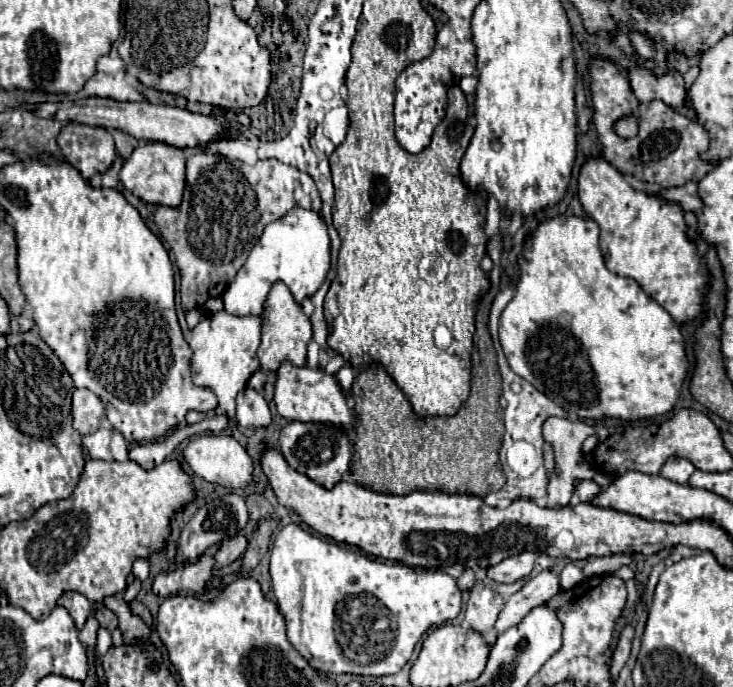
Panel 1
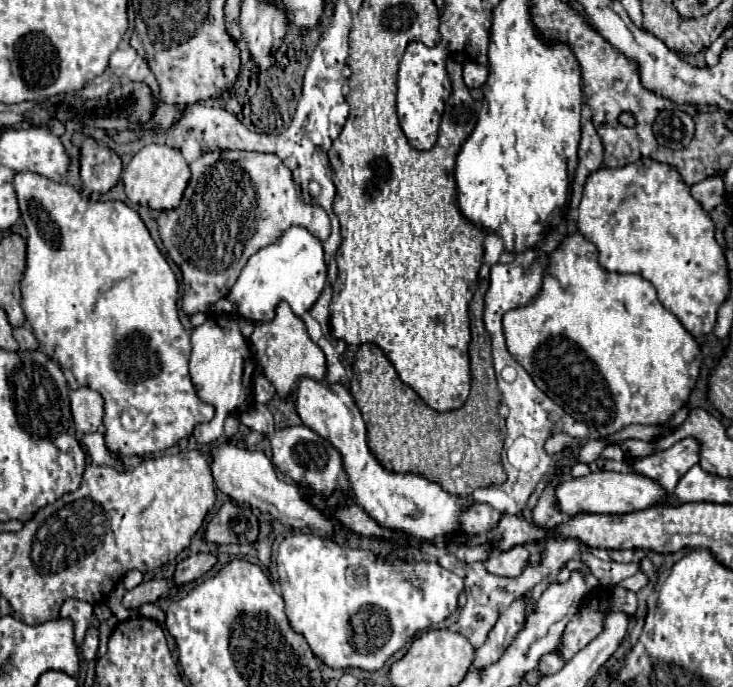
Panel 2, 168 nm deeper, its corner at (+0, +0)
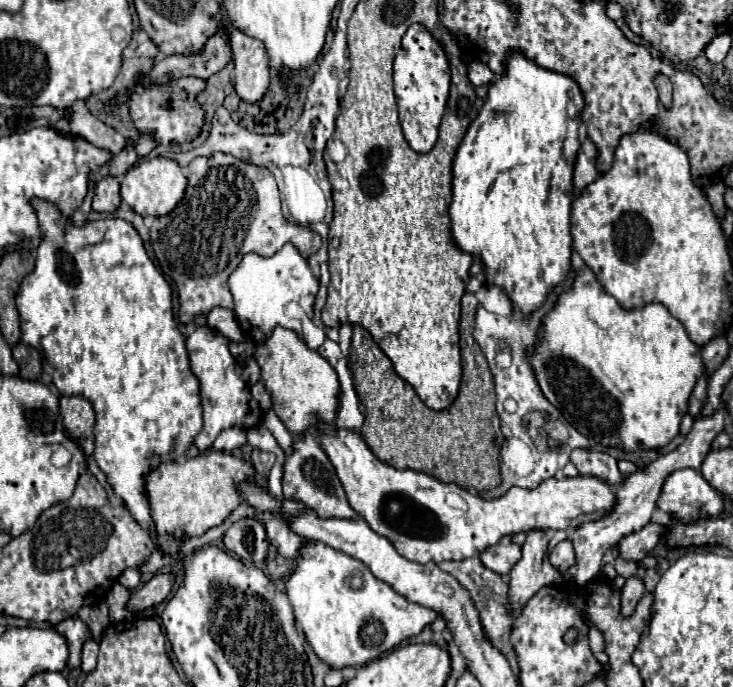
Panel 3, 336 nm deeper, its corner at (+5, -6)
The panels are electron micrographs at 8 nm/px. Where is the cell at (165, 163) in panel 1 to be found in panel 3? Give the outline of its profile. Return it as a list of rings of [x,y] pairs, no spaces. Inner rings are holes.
[[[154,157],[154,159],[142,159],[128,169],[128,173],[122,179],[120,195],[122,201],[126,201],[138,215],[160,217],[168,215],[178,205],[178,201],[184,197],[184,189],[186,189],[186,177],[182,167],[172,159]]]

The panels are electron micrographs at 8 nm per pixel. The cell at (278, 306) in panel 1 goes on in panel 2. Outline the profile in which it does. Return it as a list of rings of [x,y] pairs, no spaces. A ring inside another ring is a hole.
[[[281,303],[277,307],[277,313],[267,323],[257,323],[253,335],[249,337],[249,347],[255,359],[261,363],[265,377],[273,383],[277,389],[277,395],[281,399],[287,399],[297,391],[297,385],[303,377],[323,381],[327,375],[327,361],[325,353],[319,349],[317,343],[313,343],[307,335],[305,323],[293,315],[291,307],[287,303]]]

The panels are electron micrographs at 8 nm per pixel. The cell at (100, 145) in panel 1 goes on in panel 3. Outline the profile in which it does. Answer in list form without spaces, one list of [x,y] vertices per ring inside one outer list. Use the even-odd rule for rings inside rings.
[[[108,175],[96,183],[94,197],[92,197],[92,209],[110,213],[120,205],[120,183],[116,177]]]

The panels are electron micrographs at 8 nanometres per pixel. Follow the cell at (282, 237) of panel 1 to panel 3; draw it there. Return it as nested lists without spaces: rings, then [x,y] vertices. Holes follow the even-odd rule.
[[[286,243],[278,253],[272,257],[262,257],[256,253],[244,255],[238,269],[228,279],[230,293],[234,297],[234,313],[236,319],[244,331],[246,337],[252,341],[266,339],[276,325],[282,325],[286,329],[296,331],[302,335],[300,319],[294,319],[286,313],[286,307],[290,303],[300,305],[306,315],[312,315],[314,297],[318,293],[318,279],[312,275],[308,267],[308,259],[294,247],[292,243]]]

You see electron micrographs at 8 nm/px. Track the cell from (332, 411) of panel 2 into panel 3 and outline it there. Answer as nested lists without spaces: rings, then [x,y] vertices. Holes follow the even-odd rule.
[[[316,421],[316,429],[318,443],[332,461],[350,507],[364,517],[372,531],[386,537],[402,557],[416,563],[468,559],[496,545],[502,537],[520,531],[578,529],[582,523],[602,519],[616,507],[616,493],[610,483],[582,475],[574,479],[546,479],[536,489],[512,487],[506,495],[486,501],[426,473],[396,471],[382,463],[356,431],[338,429],[324,421]]]

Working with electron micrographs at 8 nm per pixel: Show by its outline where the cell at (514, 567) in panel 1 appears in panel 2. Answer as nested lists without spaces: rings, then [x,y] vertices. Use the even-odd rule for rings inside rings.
[[[515,545],[509,551],[495,551],[483,565],[491,573],[503,575],[503,577],[517,577],[527,565],[529,551],[525,545]]]

